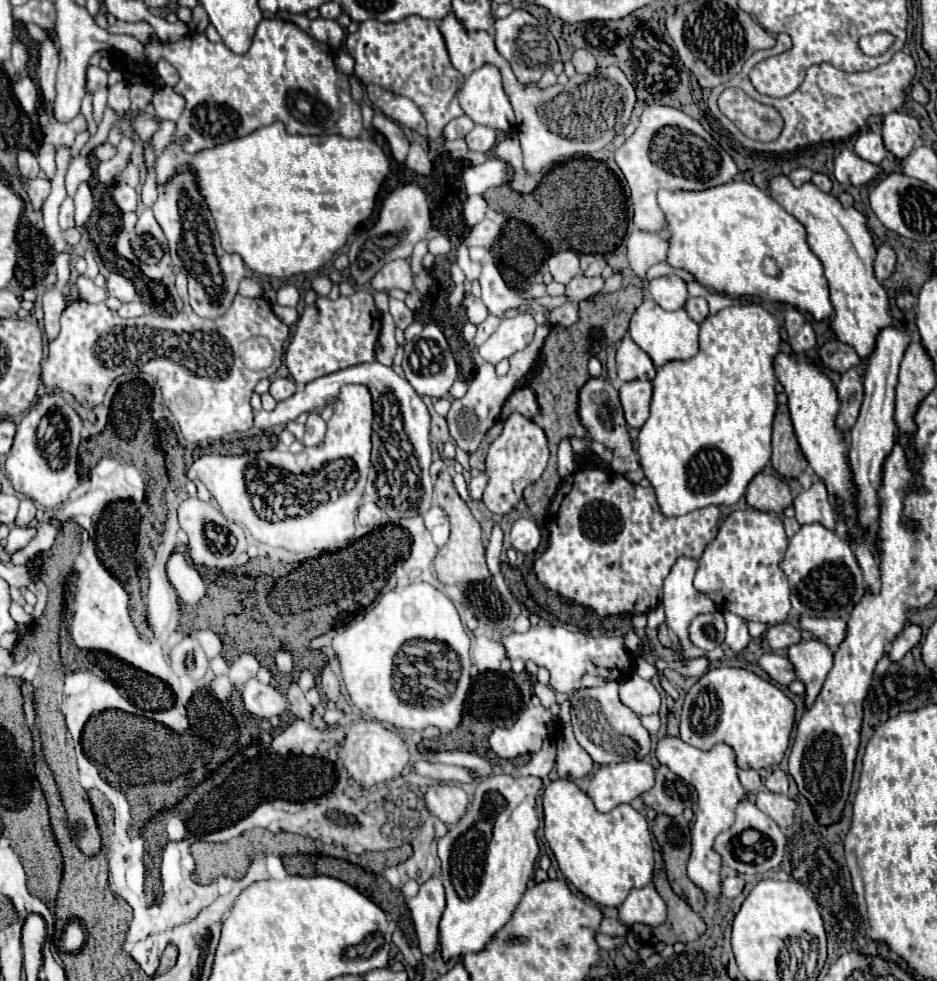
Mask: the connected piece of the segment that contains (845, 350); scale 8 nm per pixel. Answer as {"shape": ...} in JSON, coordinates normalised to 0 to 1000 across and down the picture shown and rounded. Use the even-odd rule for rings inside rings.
{"shape":[[[886,348],[886,350],[879,350],[873,358],[873,364],[877,368],[877,372],[886,378],[892,378],[892,380],[901,380],[905,378],[907,374],[911,372],[918,372],[918,364],[911,360],[911,356],[907,356],[905,352],[896,350],[896,348]]]}

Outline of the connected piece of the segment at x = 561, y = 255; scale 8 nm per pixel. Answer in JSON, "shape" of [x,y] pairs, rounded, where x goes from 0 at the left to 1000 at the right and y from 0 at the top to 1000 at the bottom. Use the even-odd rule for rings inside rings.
{"shape":[[[610,255],[590,258],[583,268],[591,286],[602,291],[608,288],[608,284],[619,278],[618,260]]]}

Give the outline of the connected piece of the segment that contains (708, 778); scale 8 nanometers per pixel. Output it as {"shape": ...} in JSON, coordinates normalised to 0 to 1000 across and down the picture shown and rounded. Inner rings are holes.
{"shape":[[[709,751],[702,755],[700,772],[707,780],[711,780],[717,788],[739,798],[745,808],[745,823],[741,829],[741,845],[739,845],[739,872],[734,878],[734,894],[741,898],[756,914],[764,914],[768,910],[768,874],[762,870],[760,859],[762,853],[775,847],[783,839],[783,825],[790,814],[794,814],[796,806],[788,794],[785,770],[779,759],[762,759],[758,766],[747,766],[739,759],[732,759],[726,751]]]}

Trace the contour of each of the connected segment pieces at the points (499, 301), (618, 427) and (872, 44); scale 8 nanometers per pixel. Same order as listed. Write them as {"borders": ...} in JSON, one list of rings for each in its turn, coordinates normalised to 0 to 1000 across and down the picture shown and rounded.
{"borders":[[[[517,266],[514,268],[514,278],[512,278],[512,293],[514,293],[514,307],[521,313],[523,319],[527,321],[538,321],[542,315],[554,314],[557,311],[565,311],[569,316],[570,313],[566,309],[572,309],[571,306],[555,305],[552,297],[546,297],[536,280],[531,278],[529,270],[525,266]]],[[[632,384],[621,392],[621,397],[617,399],[617,425],[619,425],[619,431],[628,437],[630,445],[638,452],[645,452],[655,462],[655,468],[653,468],[655,482],[668,484],[668,482],[679,480],[683,476],[681,466],[674,460],[674,450],[672,450],[672,443],[670,443],[670,437],[668,437],[660,399],[655,397],[655,392],[649,386],[640,386],[640,384],[634,386]]],[[[935,34],[916,40],[916,48],[922,56],[941,56],[952,46],[952,38],[948,34]]]]}

